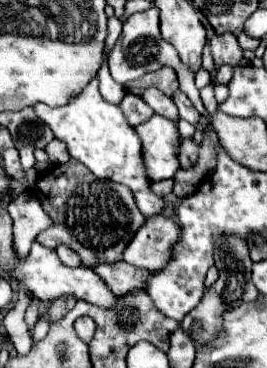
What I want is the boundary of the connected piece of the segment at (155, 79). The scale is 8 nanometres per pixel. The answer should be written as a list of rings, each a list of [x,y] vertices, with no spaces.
[[[161,67],[161,69],[157,69],[157,71],[153,71],[153,73],[147,73],[145,77],[141,77],[139,81],[135,81],[133,85],[129,83],[129,91],[131,93],[137,93],[137,95],[141,95],[145,89],[149,89],[149,87],[155,87],[155,89],[159,89],[159,91],[163,91],[165,95],[173,95],[175,91],[177,91],[177,87],[179,87],[179,83],[177,83],[177,73],[171,69],[171,67]]]

